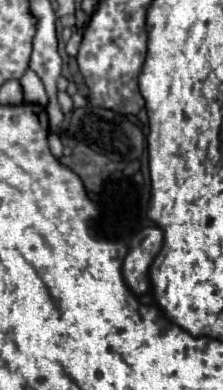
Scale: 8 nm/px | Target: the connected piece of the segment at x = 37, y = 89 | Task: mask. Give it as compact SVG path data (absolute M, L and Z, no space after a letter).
M26 70L26 74L20 78L20 84L24 88L24 102L38 102L40 106L46 106L48 96L44 90L42 80L38 78L38 74L34 70Z

